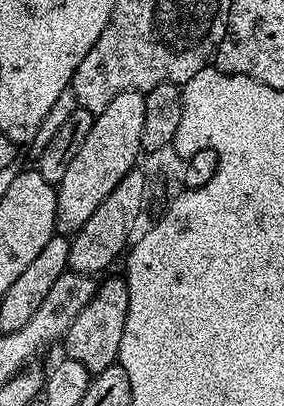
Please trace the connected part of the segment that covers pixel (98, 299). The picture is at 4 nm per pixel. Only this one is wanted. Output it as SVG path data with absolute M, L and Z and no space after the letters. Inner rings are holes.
M118 277L103 287L101 284L94 299L88 301L84 309L80 309L80 317L72 321L64 337L65 358L80 361L80 365L84 365L84 369L88 369L91 373L115 366L120 353L120 337L124 337L124 321L128 321L128 285L125 278Z

